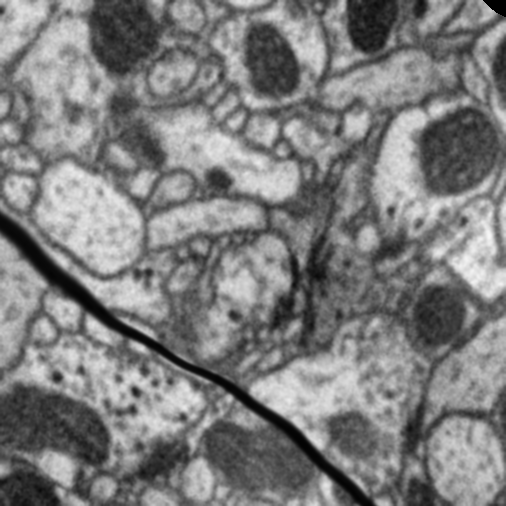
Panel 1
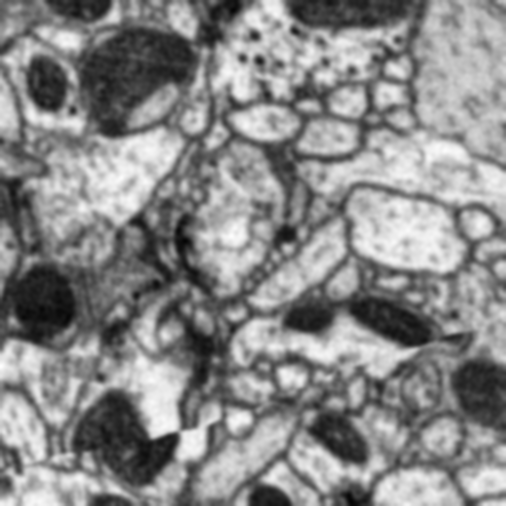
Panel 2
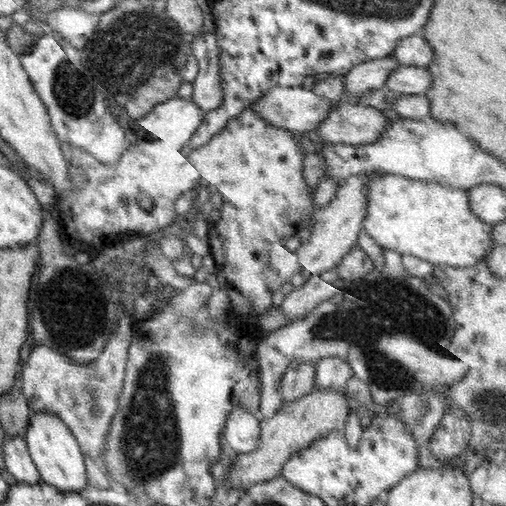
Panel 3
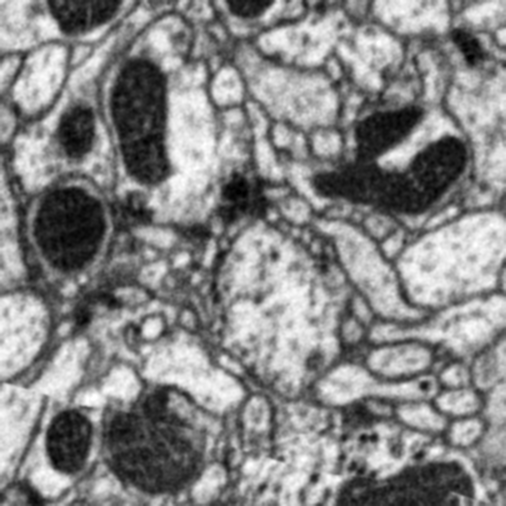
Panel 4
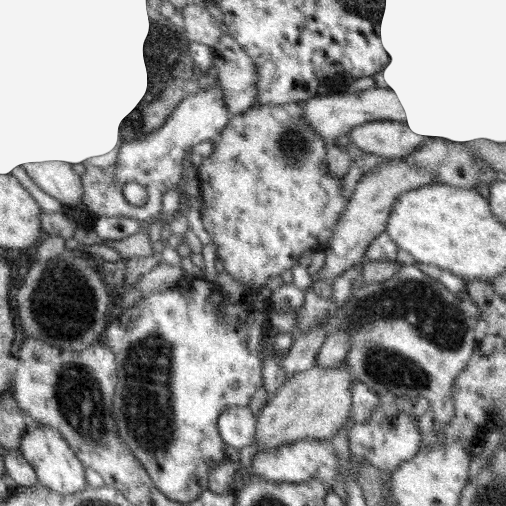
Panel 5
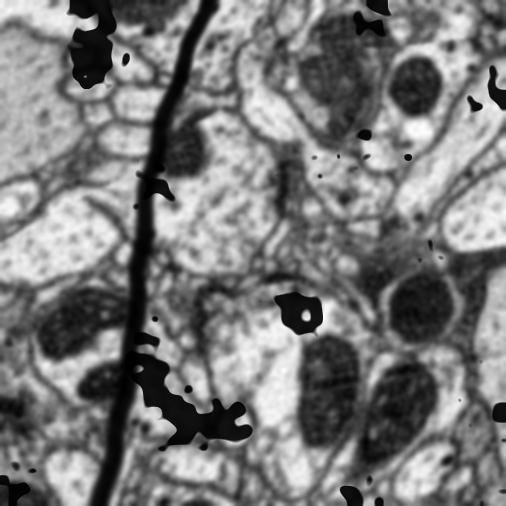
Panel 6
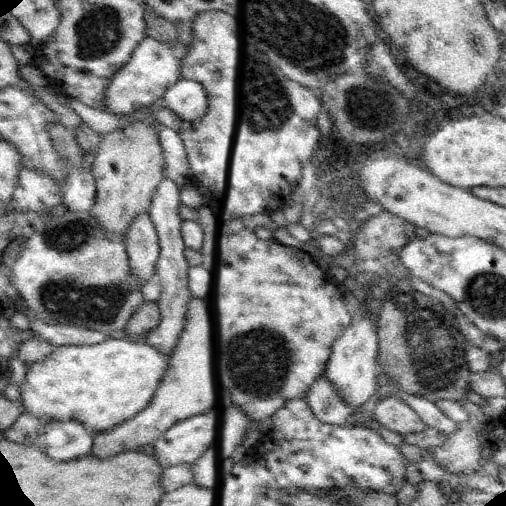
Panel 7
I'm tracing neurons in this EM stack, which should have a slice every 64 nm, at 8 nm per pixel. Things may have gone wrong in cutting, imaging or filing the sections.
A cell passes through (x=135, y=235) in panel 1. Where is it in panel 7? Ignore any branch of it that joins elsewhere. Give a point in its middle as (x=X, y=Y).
(x=104, y=384)

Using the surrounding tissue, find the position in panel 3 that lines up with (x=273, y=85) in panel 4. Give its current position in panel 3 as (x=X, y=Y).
(x=291, y=431)

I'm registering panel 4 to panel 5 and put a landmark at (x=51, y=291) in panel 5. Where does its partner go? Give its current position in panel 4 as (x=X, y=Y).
(x=59, y=239)

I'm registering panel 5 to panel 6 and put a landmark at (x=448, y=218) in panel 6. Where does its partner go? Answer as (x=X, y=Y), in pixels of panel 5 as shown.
(x=37, y=215)

